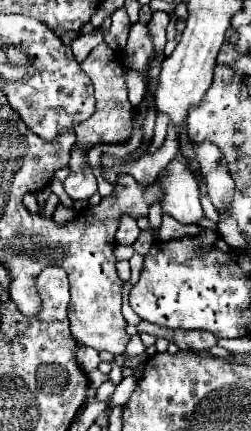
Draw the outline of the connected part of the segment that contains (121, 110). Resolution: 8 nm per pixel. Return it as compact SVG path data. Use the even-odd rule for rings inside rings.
M99 45L81 63L81 69L91 77L93 87L95 87L95 113L87 121L83 121L75 127L77 145L127 141L133 131L135 109L131 107L131 103L127 99L127 87L125 87L125 79L123 79L123 63L115 55L103 55L103 47Z

